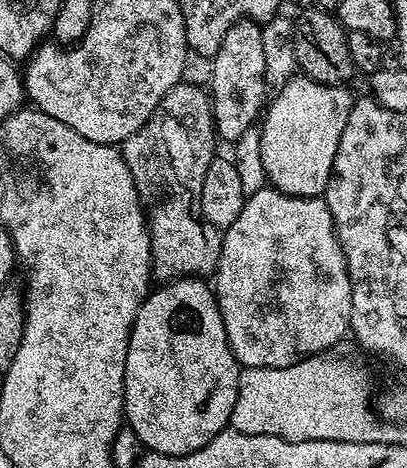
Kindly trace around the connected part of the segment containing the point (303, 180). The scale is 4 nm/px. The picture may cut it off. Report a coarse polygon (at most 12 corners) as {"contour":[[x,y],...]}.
{"contour":[[294,74],[259,123],[268,186],[324,196],[355,95]]}

